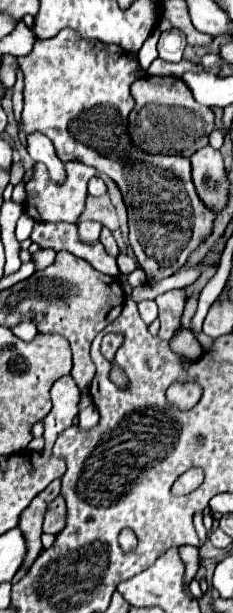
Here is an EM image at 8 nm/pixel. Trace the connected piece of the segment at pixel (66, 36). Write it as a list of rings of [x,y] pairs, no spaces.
[[[63,29],[57,37],[37,39],[33,51],[27,57],[19,57],[19,65],[25,75],[25,107],[21,113],[23,133],[47,135],[63,161],[79,159],[117,181],[129,211],[129,243],[139,265],[147,273],[147,279],[165,279],[177,273],[189,255],[199,247],[199,243],[209,237],[215,213],[211,207],[203,205],[195,193],[189,159],[173,155],[149,155],[131,145],[127,135],[127,117],[135,101],[129,93],[129,87],[143,75],[139,63],[123,53],[119,45],[83,39],[73,29]]]

